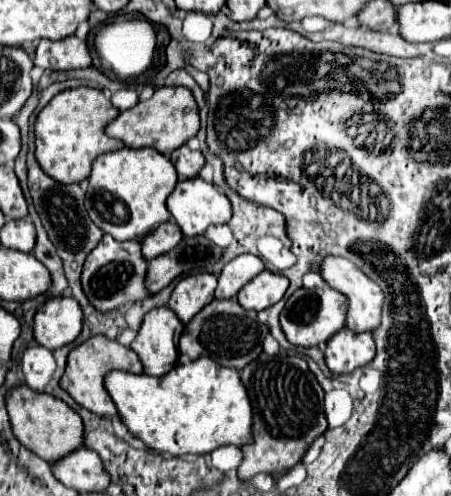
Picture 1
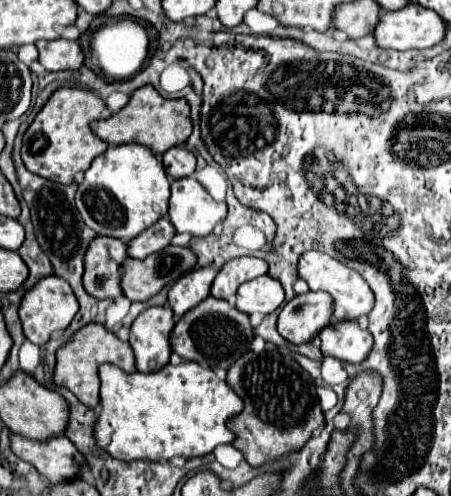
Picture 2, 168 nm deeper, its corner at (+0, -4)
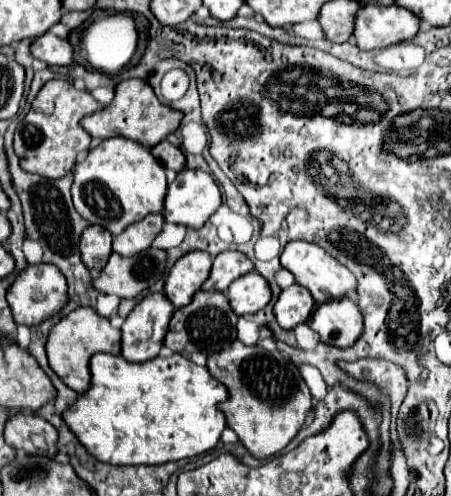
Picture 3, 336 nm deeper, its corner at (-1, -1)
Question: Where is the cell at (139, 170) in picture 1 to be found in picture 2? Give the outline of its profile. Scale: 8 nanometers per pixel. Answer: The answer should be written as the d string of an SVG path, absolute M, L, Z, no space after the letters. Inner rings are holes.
M142 144L108 146L84 172L84 182L76 190L76 208L88 228L96 234L132 240L142 230L168 216L170 182L162 160Z

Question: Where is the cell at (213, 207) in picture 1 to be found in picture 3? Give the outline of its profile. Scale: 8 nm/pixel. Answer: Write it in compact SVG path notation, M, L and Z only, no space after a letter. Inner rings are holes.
M183 169L169 185L163 217L189 229L201 229L221 207L221 193L209 173Z

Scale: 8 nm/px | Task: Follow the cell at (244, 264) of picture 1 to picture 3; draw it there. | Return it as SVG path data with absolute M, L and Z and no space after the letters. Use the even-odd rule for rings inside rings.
M225 251L219 253L213 261L213 269L209 279L203 283L203 291L223 291L241 275L253 271L255 265L239 251Z

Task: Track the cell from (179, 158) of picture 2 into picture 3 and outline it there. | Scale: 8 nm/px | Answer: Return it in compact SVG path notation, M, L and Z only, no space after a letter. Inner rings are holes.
M167 139L161 141L159 145L155 145L155 147L151 149L151 153L153 153L155 159L159 159L159 161L163 163L163 167L167 167L167 169L173 169L173 171L177 171L177 173L185 169L185 163L187 163L185 153L181 151L181 147L169 143Z

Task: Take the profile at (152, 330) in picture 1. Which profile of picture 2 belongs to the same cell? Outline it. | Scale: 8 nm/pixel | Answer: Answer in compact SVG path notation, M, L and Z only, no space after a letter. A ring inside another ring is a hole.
M170 306L146 308L130 328L130 346L136 358L138 372L154 372L168 364L170 330L174 328L174 312Z

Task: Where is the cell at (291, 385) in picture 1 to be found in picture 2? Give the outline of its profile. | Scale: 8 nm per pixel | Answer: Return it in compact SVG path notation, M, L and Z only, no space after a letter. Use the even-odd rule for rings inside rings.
M270 348L260 354L248 350L228 368L226 384L230 384L244 402L244 410L228 422L236 434L232 444L252 466L300 450L310 436L324 426L324 412L312 376L284 348Z

